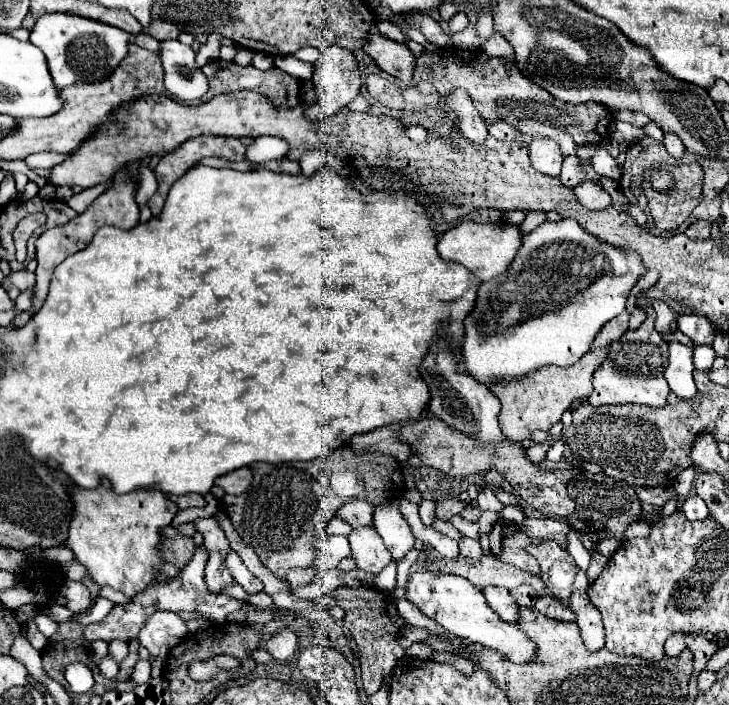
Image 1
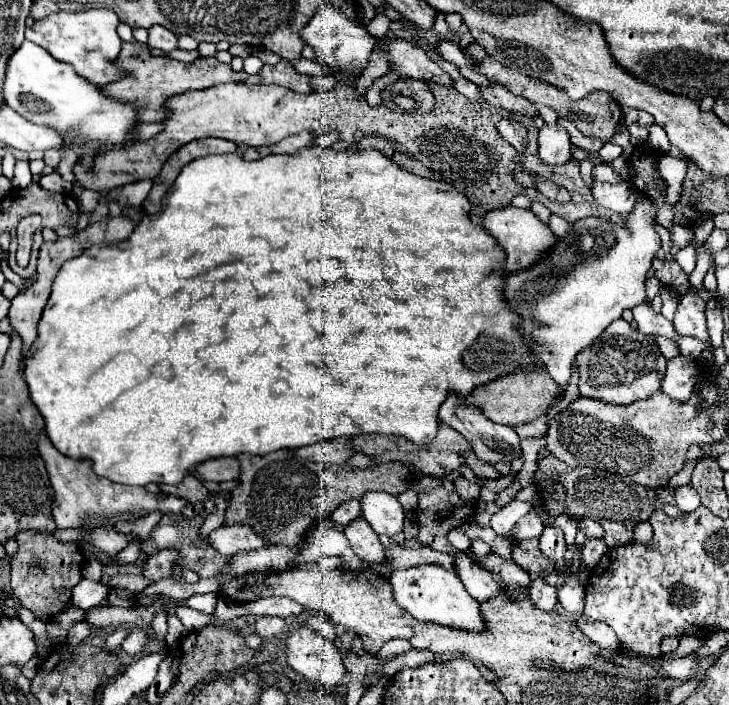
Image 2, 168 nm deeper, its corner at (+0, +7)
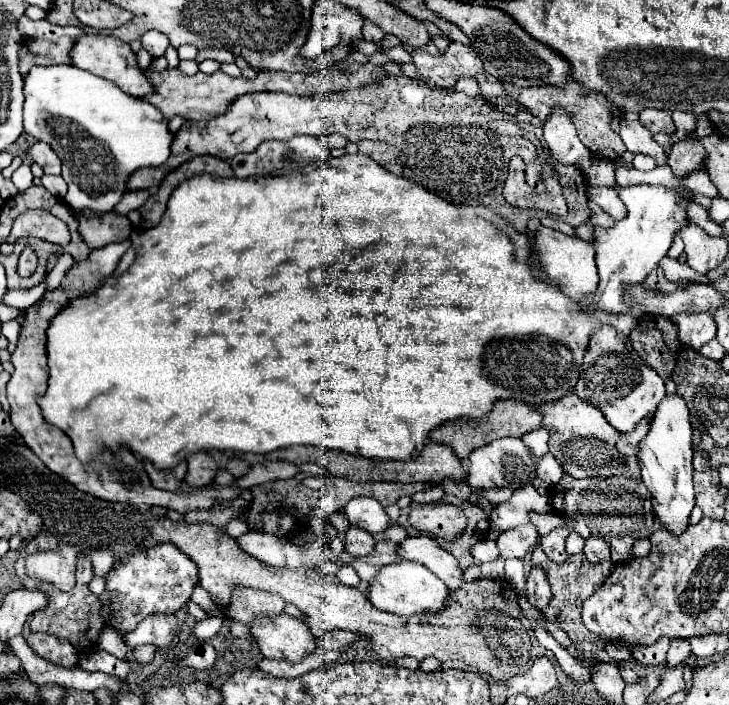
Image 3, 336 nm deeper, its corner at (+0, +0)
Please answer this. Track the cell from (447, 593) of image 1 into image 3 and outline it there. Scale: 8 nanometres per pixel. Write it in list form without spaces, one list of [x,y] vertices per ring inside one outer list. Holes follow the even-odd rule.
[[[399,559],[391,565],[383,565],[375,579],[367,583],[367,599],[375,609],[395,613],[395,615],[415,615],[415,613],[437,613],[443,609],[445,599],[449,597],[447,585],[439,581],[431,571],[425,569],[425,565],[419,565],[415,561]]]

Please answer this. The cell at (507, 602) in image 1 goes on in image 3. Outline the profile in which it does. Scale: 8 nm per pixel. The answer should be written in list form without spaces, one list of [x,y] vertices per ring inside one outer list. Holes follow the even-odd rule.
[[[427,535],[405,537],[397,547],[397,555],[401,559],[409,559],[425,565],[453,591],[457,591],[463,585],[463,571],[459,569],[459,563],[455,561],[455,557],[443,551],[437,545],[437,541]]]

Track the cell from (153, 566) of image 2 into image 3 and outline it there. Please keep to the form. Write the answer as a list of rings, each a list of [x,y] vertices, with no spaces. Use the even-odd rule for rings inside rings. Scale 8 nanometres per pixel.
[[[159,543],[151,549],[137,551],[117,561],[117,565],[107,573],[105,593],[99,595],[99,615],[109,627],[113,627],[121,637],[125,637],[137,627],[139,621],[143,621],[143,617],[151,613],[177,613],[179,609],[183,609],[195,585],[195,563],[191,563],[189,557],[183,557],[183,553],[175,549],[175,545]]]

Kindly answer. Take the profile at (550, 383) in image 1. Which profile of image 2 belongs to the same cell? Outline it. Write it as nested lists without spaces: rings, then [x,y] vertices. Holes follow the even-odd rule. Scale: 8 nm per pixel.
[[[533,366],[531,370],[519,370],[507,376],[499,376],[487,384],[477,386],[471,396],[467,398],[469,404],[481,406],[489,420],[497,424],[505,424],[511,428],[517,428],[521,424],[537,420],[541,414],[549,410],[553,400],[559,396],[561,388],[559,384],[549,376],[549,372],[543,366]]]

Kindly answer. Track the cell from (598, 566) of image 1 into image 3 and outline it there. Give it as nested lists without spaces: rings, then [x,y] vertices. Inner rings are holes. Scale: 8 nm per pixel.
[[[589,537],[589,539],[585,539],[583,553],[585,553],[585,557],[587,557],[591,563],[599,563],[599,561],[611,559],[611,547],[607,545],[607,541],[603,541],[603,539],[599,539],[599,537]]]

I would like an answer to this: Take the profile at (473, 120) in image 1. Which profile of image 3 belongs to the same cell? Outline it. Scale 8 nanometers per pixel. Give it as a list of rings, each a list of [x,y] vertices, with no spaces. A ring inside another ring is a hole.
[[[455,43],[455,49],[447,49],[445,55],[431,55],[423,49],[417,49],[411,53],[411,57],[419,77],[437,87],[453,87],[457,77],[475,77],[479,71],[483,71],[483,63],[477,53],[463,43]]]

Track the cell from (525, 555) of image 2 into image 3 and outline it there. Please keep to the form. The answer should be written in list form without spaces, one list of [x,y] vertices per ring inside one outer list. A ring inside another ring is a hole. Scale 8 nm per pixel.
[[[535,547],[533,549],[533,565],[543,565],[543,569],[547,569],[547,577],[551,581],[551,590],[553,593],[551,603],[547,605],[547,609],[543,609],[543,617],[553,621],[555,625],[559,625],[559,629],[563,629],[569,639],[573,643],[583,643],[583,641],[597,641],[597,639],[603,639],[603,641],[609,641],[607,637],[595,637],[593,633],[589,633],[581,621],[581,605],[583,601],[603,585],[603,581],[609,577],[611,569],[613,569],[613,563],[611,561],[603,561],[599,565],[591,565],[587,567],[587,559],[581,555],[571,555],[565,563],[553,563],[551,559],[545,557],[543,549],[541,547]]]

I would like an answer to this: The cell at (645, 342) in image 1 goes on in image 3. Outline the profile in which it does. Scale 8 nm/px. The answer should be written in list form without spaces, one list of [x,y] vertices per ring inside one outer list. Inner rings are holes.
[[[603,325],[591,339],[587,357],[581,365],[581,377],[579,385],[575,387],[575,395],[597,407],[613,429],[619,433],[631,433],[641,419],[655,413],[657,405],[665,397],[665,383],[651,367],[643,363],[635,351],[627,349],[621,333],[609,325]]]

